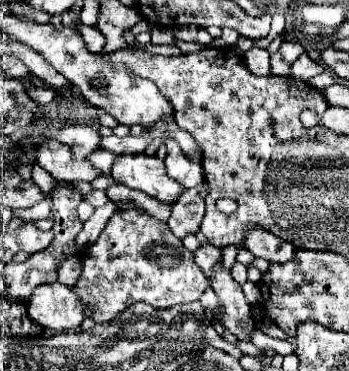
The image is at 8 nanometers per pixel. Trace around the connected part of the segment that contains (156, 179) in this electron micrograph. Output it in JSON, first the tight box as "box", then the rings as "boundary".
{"box":[110,154,184,204],"boundary":[[[146,154],[118,156],[110,176],[116,178],[120,184],[126,184],[128,188],[134,190],[142,190],[148,196],[166,204],[174,204],[184,192],[182,184],[168,178],[164,160],[156,156]]]}

